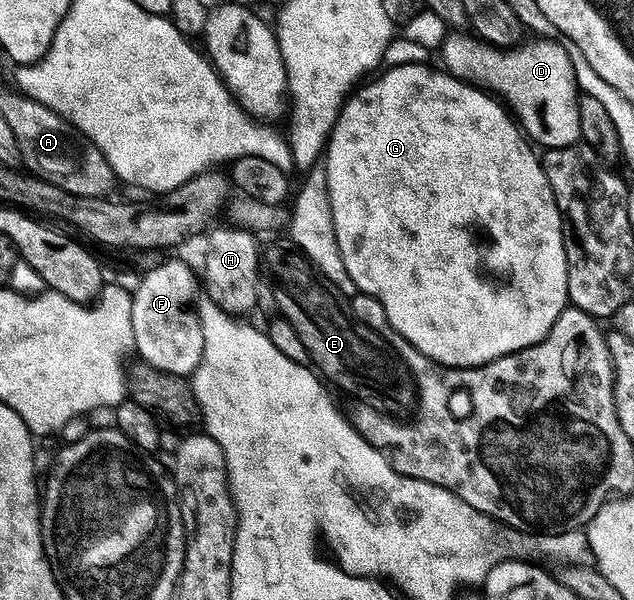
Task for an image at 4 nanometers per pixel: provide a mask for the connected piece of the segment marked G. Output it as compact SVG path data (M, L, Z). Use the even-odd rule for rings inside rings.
M423 63L386 68L379 80L363 83L343 103L324 153L328 198L332 202L332 222L336 242L340 246L340 258L344 258L344 266L355 289L376 298L390 325L429 360L446 368L479 368L489 360L539 344L568 306L563 218L554 201L552 186L548 186L539 153L533 152L531 141L512 119L511 113L491 93L467 84L465 80L458 80L445 70L430 67L429 63Z

